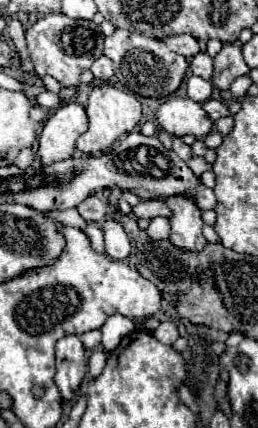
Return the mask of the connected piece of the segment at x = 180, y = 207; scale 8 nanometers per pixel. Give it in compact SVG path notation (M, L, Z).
M169 198L167 206L173 210L173 216L169 218L171 222L171 236L169 240L187 250L203 250L207 240L201 234L203 220L201 220L201 210L191 202L191 198Z

